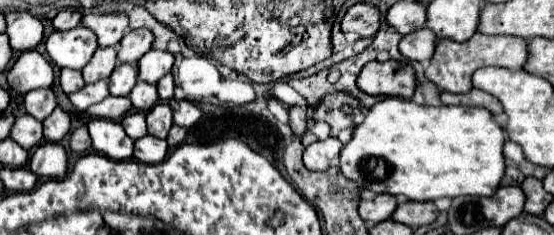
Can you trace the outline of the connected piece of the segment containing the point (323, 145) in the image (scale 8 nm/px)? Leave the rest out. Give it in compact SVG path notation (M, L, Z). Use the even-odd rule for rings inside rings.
M329 137L325 141L315 141L305 147L303 163L311 171L323 171L339 157L341 147L343 147L343 143L335 137Z

